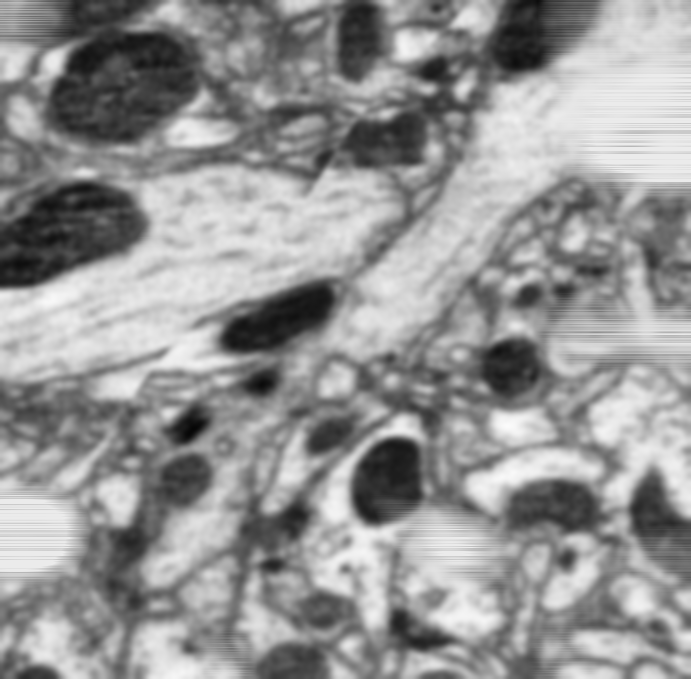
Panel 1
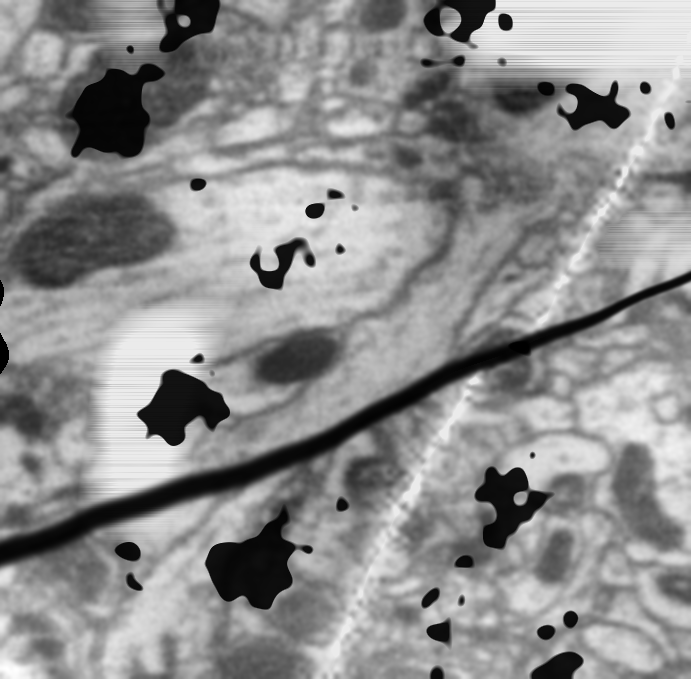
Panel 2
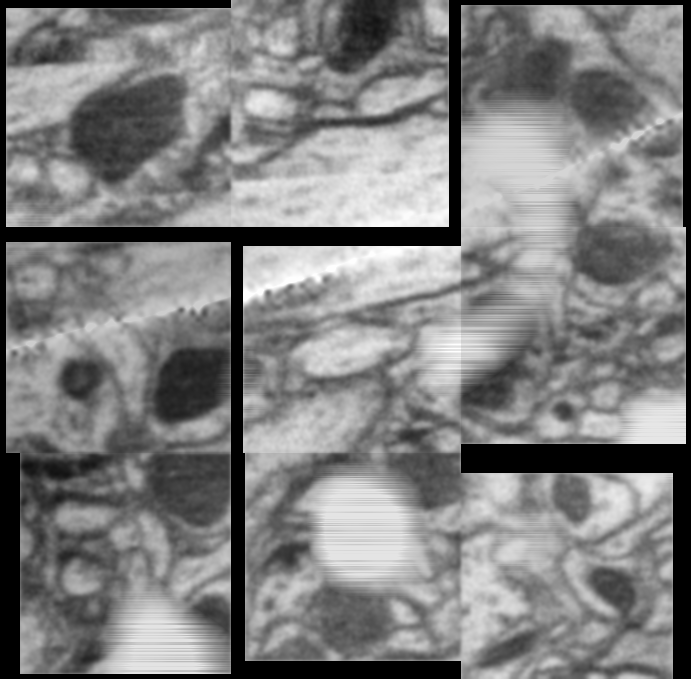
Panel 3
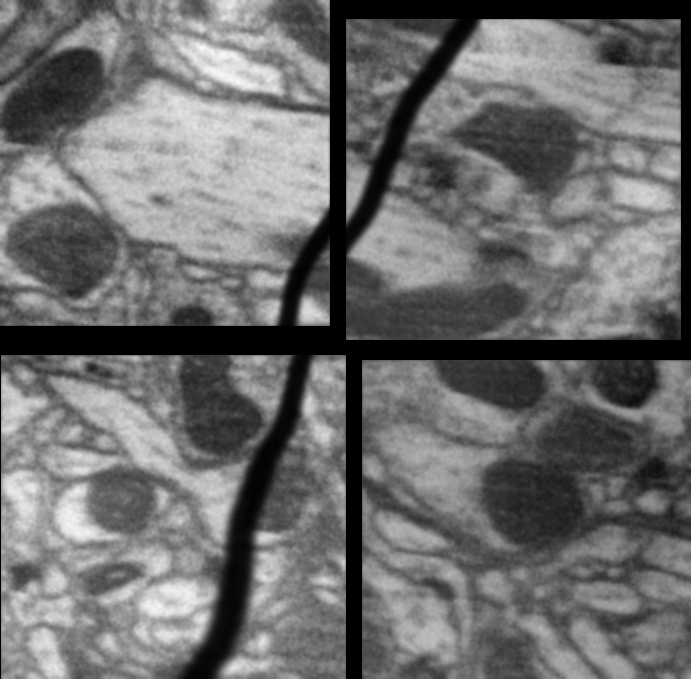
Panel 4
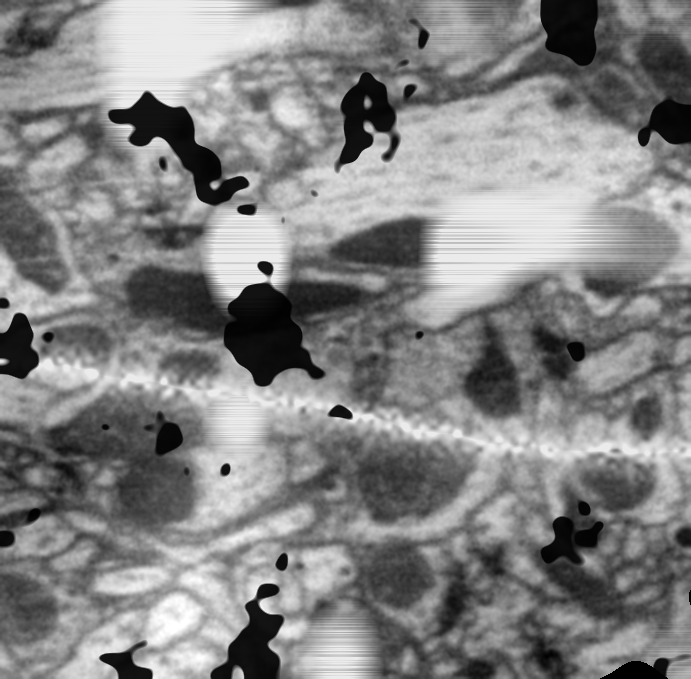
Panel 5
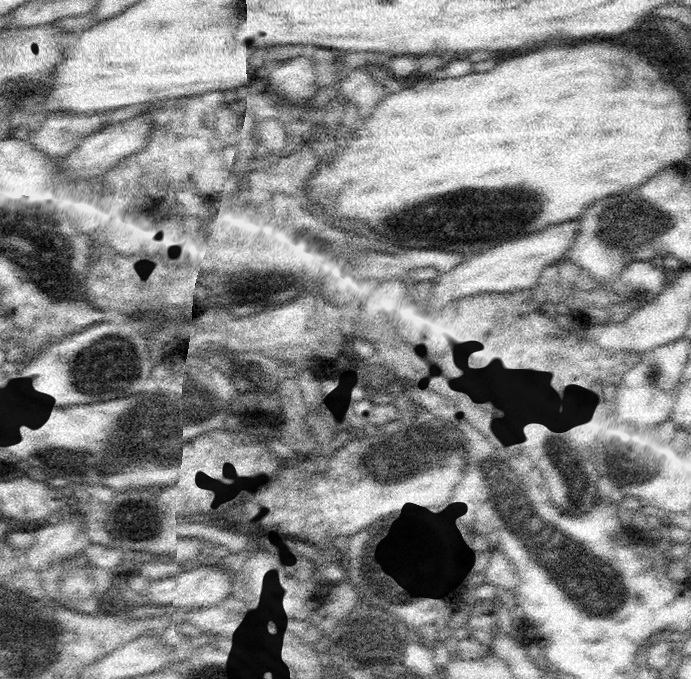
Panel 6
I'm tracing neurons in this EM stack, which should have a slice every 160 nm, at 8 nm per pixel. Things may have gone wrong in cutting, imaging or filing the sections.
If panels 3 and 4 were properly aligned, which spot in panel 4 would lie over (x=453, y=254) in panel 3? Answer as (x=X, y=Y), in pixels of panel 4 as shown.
(x=259, y=234)

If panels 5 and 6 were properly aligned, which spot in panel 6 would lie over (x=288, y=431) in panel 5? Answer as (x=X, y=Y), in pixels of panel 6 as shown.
(x=287, y=416)

